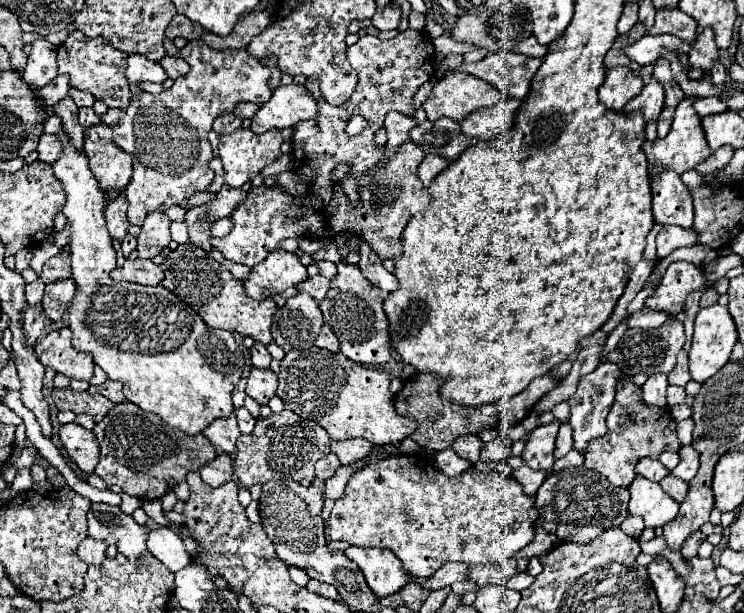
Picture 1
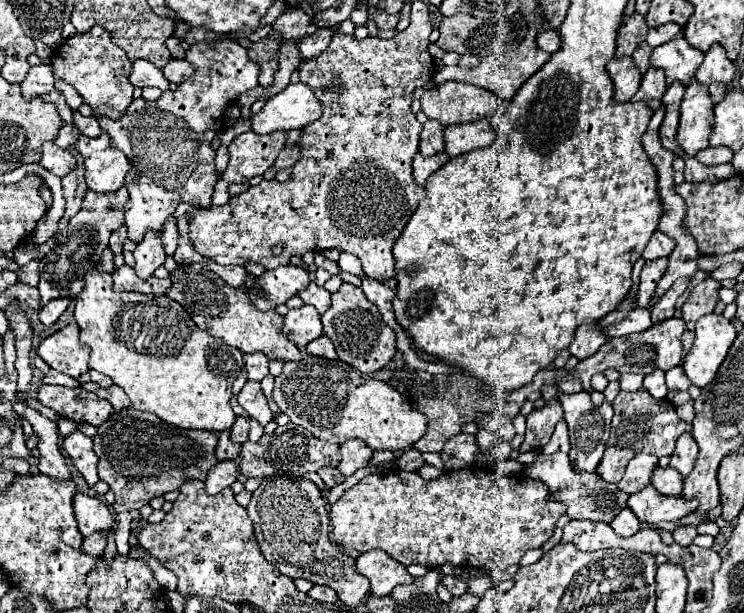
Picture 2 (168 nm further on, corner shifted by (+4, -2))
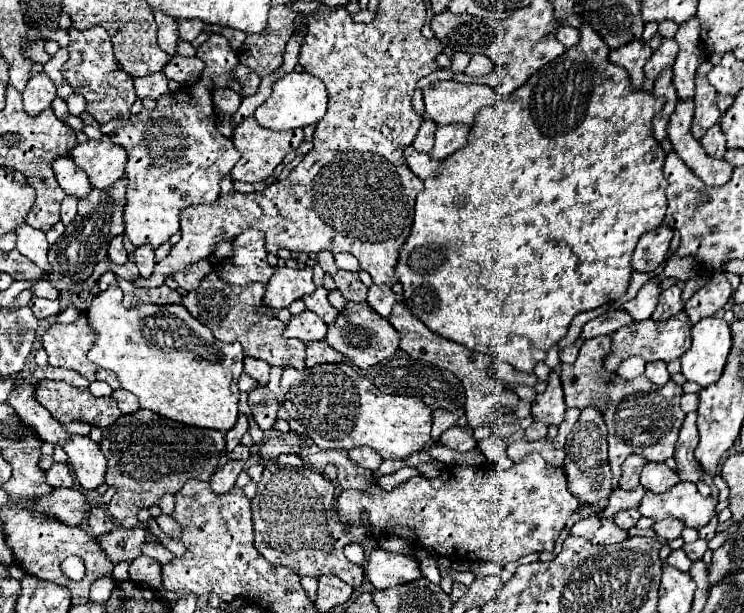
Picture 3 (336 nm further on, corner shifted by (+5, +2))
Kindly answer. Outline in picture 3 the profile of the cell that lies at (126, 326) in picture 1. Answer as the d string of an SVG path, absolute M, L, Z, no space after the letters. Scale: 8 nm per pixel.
M110 286L108 290L100 292L90 308L88 318L92 328L96 330L98 338L88 352L88 360L98 364L100 368L112 370L122 388L136 394L140 400L140 408L152 410L160 416L166 416L170 420L198 426L198 428L210 428L226 432L236 424L238 418L238 376L244 370L244 352L240 344L224 344L216 340L204 324L200 324L184 306L158 306L158 304L144 304L140 308L126 310L122 306L122 290L118 286Z

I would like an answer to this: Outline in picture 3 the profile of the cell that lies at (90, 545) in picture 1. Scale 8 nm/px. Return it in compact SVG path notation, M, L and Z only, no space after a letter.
M92 508L88 512L88 526L90 526L90 534L92 536L100 536L100 534L106 534L112 530L114 522L112 518L106 514L104 508Z

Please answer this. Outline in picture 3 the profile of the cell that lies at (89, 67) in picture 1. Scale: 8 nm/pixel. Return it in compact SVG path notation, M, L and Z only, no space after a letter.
M94 26L88 30L76 30L70 28L70 58L62 66L62 76L66 82L72 86L74 94L80 94L86 98L86 112L92 114L98 124L106 124L114 118L128 118L130 116L130 106L136 100L134 94L134 84L132 78L116 68L116 58L112 54L112 42L110 36L104 28Z

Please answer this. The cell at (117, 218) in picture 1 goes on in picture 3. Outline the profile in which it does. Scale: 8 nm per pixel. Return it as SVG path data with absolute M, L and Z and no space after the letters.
M116 236L112 242L110 242L110 248L108 248L108 258L116 264L126 264L128 256L126 256L126 250L124 250L124 242L122 242L122 236Z

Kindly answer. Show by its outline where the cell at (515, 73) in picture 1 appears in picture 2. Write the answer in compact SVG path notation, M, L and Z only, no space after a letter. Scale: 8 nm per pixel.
M531 32L531 34L529 34L515 50L511 50L511 52L485 56L477 68L441 66L441 68L437 70L437 74L433 76L433 80L435 80L435 84L443 84L443 82L449 82L449 80L467 82L467 84L473 84L473 86L479 86L479 88L489 88L489 90L495 92L501 100L511 100L511 98L517 94L517 90L521 88L521 84L527 82L527 80L549 60L549 54L537 50L537 46L533 44L533 36L537 36L537 34Z

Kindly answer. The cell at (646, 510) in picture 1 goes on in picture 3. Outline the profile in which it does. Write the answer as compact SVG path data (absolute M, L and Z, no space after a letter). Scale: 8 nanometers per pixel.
M678 482L662 494L648 492L640 504L640 514L652 520L674 516L688 528L702 528L716 516L716 496L702 496L694 482Z

